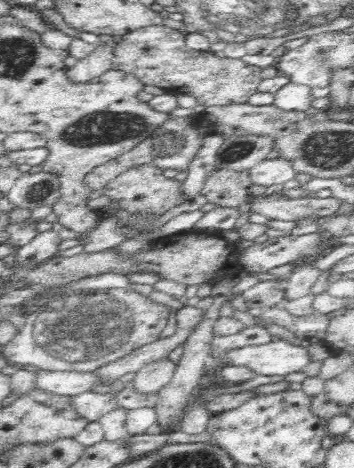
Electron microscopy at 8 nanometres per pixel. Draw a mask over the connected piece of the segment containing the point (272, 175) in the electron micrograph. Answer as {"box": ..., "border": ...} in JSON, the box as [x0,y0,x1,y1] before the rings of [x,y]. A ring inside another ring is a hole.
{"box":[248,156,297,188],"border":[[[274,156],[266,161],[251,167],[248,170],[249,178],[255,185],[267,188],[275,184],[285,184],[295,179],[297,173],[289,161]]]}

